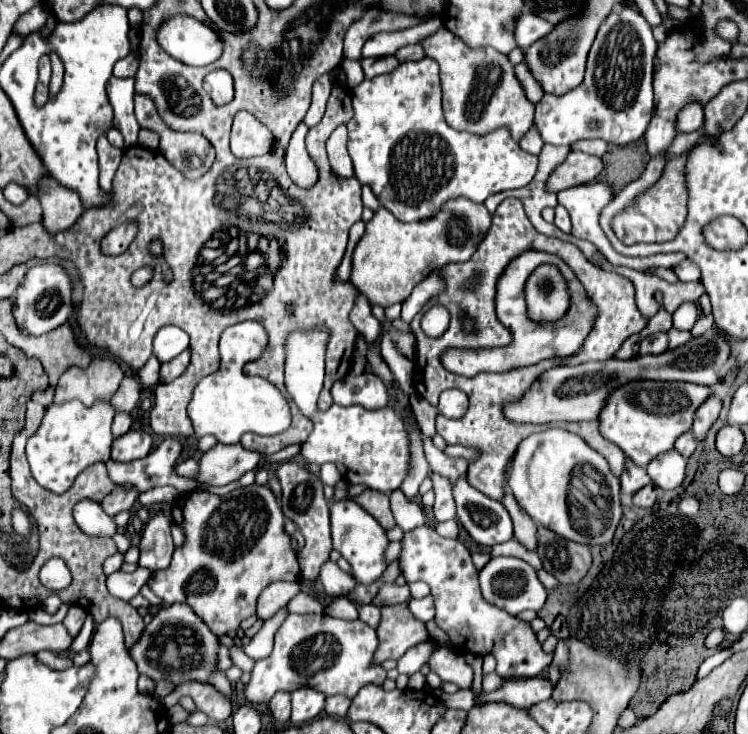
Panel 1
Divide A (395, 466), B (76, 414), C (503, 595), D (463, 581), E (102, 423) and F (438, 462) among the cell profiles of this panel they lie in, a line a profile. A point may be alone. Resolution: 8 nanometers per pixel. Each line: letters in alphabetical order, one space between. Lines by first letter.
A
B E
C
D
F

